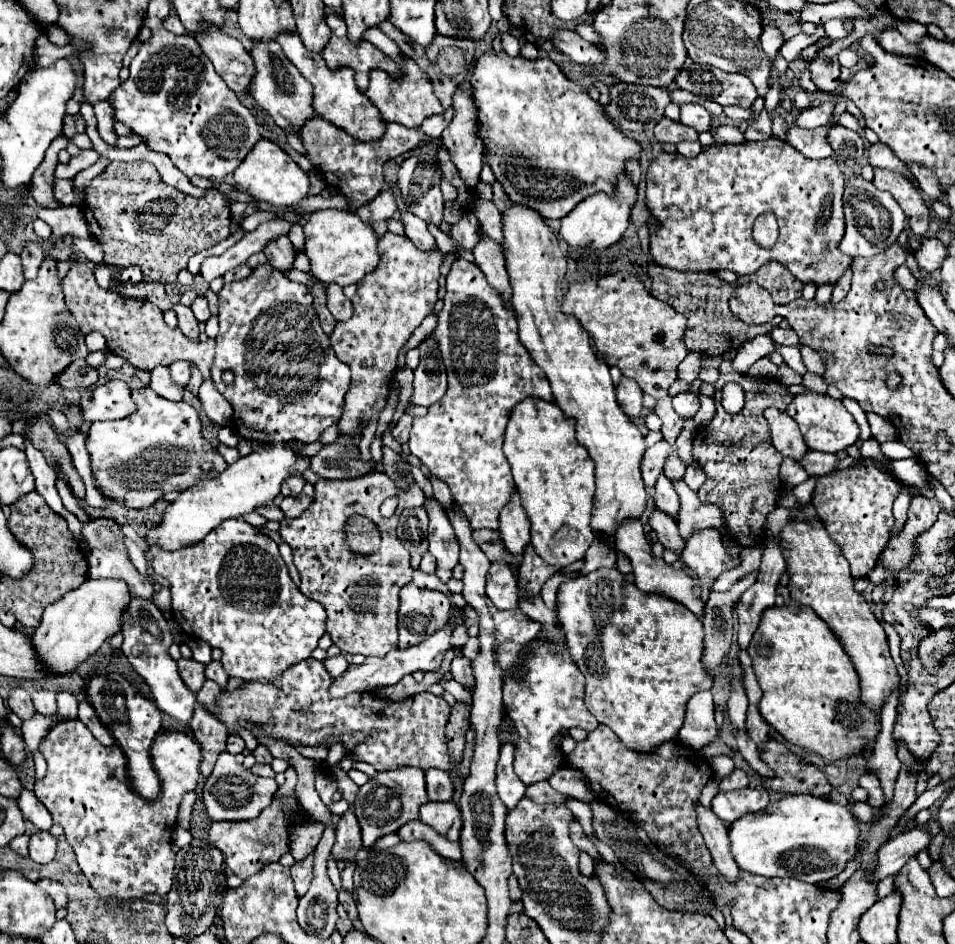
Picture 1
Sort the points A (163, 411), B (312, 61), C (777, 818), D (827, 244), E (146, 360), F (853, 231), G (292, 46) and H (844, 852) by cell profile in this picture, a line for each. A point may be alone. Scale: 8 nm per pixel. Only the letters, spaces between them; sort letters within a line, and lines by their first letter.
A
B G
C H
D
E
F

